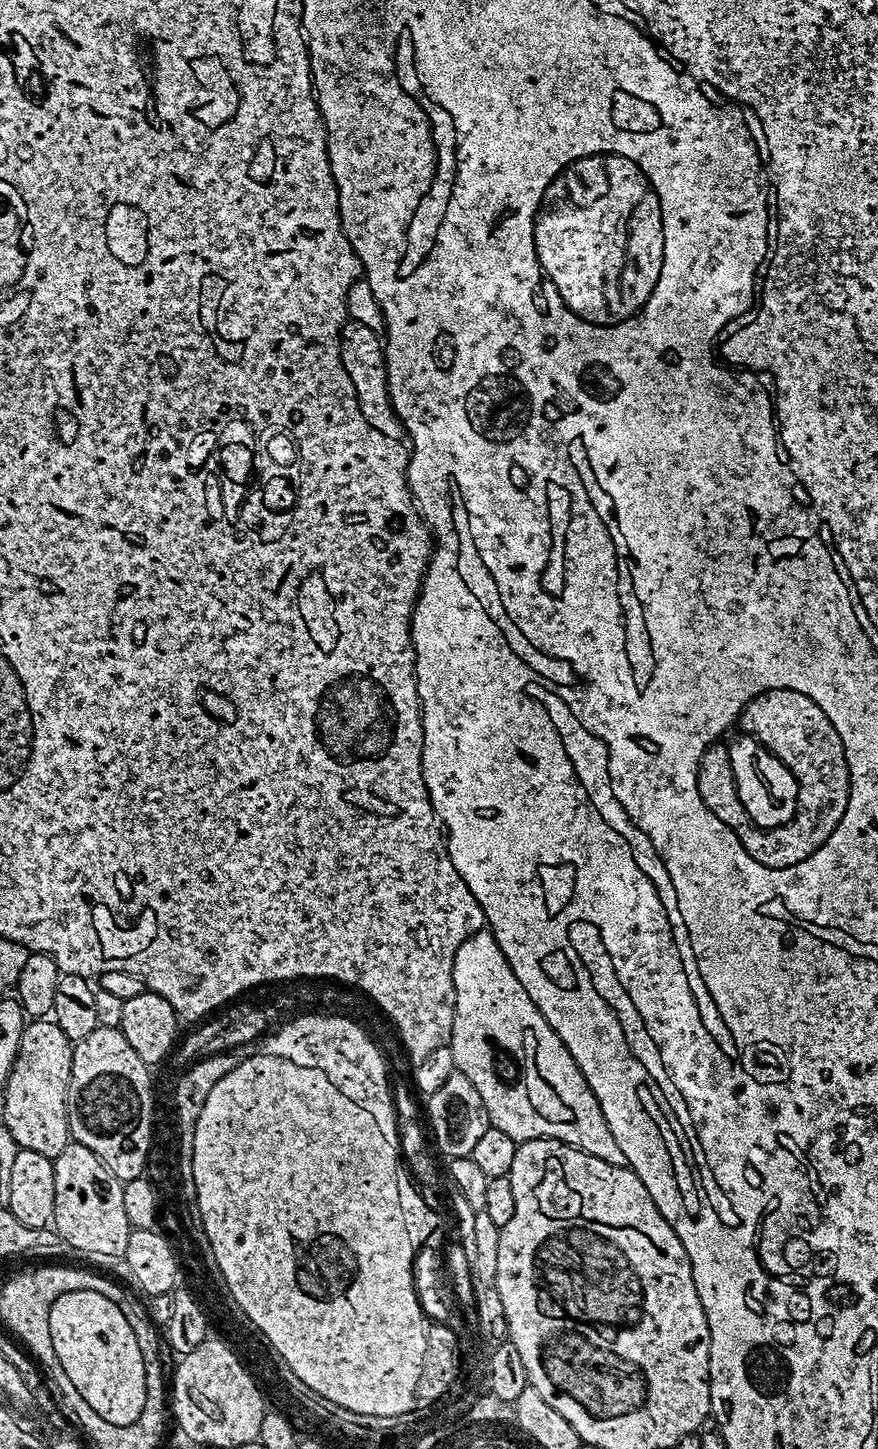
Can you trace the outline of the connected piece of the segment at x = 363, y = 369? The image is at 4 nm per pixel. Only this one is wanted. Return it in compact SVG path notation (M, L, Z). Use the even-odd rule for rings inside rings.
M345 323L340 334L340 357L346 374L350 374L350 382L354 382L362 418L366 418L374 430L382 430L382 434L395 440L401 439L405 435L404 424L398 418L388 393L388 361L381 333L370 330L370 326L365 324Z

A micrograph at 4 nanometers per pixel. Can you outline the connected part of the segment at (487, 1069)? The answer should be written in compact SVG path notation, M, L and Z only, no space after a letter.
M491 930L475 932L454 954L454 990L456 991L456 1013L454 1030L450 1047L454 1054L456 1071L466 1074L474 1082L474 1090L482 1097L482 1106L486 1106L491 1127L506 1130L510 1138L517 1142L526 1140L560 1140L572 1148L580 1148L587 1156L602 1158L623 1168L626 1165L626 1154L614 1142L610 1126L598 1106L598 1098L590 1090L582 1070L574 1062L570 1050L558 1038L558 1034L548 1025L546 1018L534 1006L530 994L518 982L506 954L498 946Z

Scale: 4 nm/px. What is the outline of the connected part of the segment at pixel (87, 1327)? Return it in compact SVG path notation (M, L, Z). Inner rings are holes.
M95 1288L62 1294L50 1306L50 1338L68 1383L114 1426L128 1426L146 1403L144 1349L130 1326L128 1315L109 1296Z

